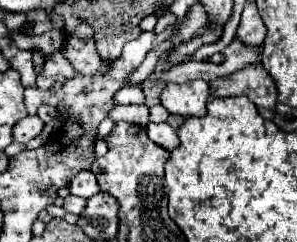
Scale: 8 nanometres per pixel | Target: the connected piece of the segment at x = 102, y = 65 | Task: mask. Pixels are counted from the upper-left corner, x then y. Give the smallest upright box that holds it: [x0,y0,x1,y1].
[61,36,111,76]

